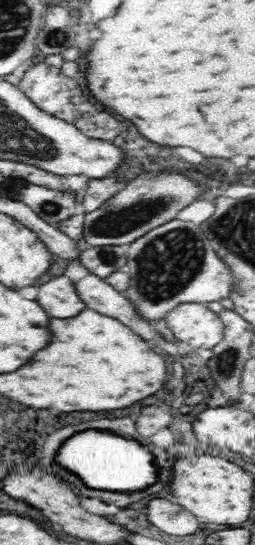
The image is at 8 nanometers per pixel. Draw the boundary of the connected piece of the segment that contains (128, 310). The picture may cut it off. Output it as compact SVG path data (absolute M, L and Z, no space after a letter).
M89 273L80 280L73 282L73 285L76 294L89 309L120 320L134 330L134 333L140 334L144 340L152 336L153 324L142 320L128 299L121 291L108 284L107 280Z

